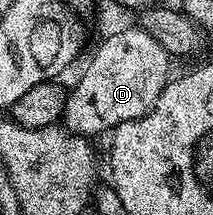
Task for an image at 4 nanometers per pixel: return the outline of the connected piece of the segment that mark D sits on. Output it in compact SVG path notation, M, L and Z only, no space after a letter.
M128 27L103 40L83 76L67 95L61 122L70 135L92 138L143 116L155 104L170 77L167 51L142 27Z

